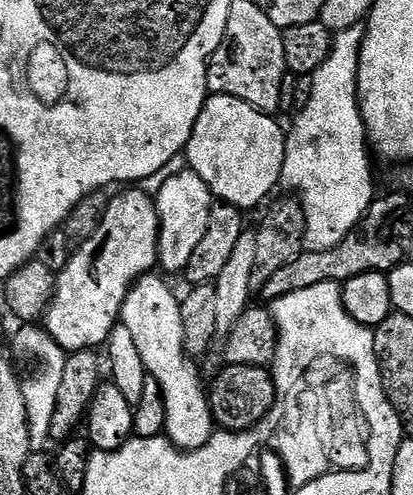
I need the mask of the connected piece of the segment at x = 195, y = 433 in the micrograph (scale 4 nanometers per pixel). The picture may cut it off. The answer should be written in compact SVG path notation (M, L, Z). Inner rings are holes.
M146 274L134 284L125 299L120 323L125 324L132 335L148 375L153 376L163 390L163 402L167 406L164 435L175 447L191 452L208 442L215 425L209 409L207 384L201 381L201 372L197 369L198 361L188 356L183 346L181 300L160 278L157 274Z

